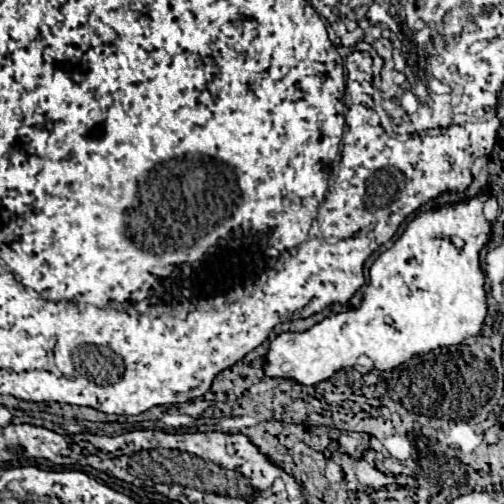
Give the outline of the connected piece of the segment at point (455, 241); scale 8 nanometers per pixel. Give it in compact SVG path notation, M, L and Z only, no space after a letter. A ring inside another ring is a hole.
M487 185L469 199L417 213L393 247L383 251L371 265L371 279L361 305L329 315L307 331L279 333L267 347L263 373L267 377L291 379L299 385L317 385L331 379L339 371L355 367L359 355L367 355L377 371L393 371L413 357L423 357L433 349L459 345L469 337L477 337L487 317L485 273L481 269L479 253L489 243L493 229L491 221L487 221L483 215L485 201L493 197L491 191L493 189ZM425 249L429 249L429 257L417 257L417 253L425 253Z

